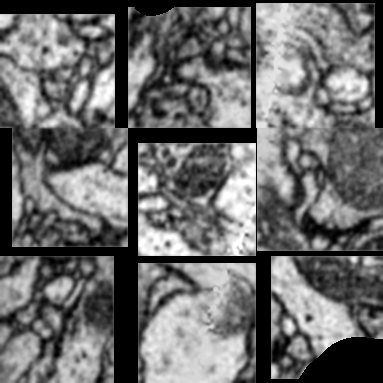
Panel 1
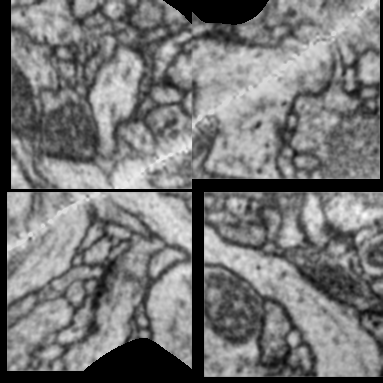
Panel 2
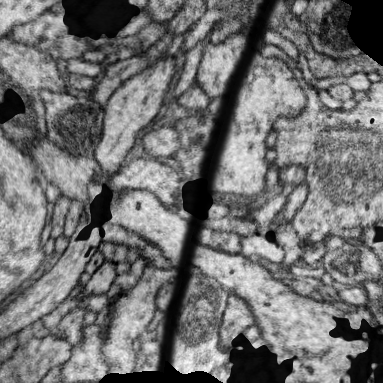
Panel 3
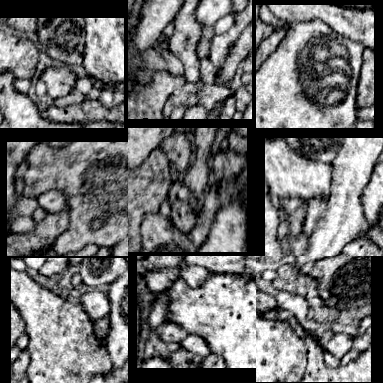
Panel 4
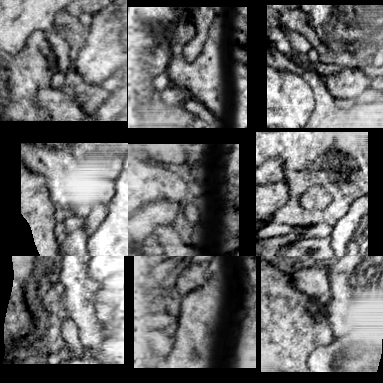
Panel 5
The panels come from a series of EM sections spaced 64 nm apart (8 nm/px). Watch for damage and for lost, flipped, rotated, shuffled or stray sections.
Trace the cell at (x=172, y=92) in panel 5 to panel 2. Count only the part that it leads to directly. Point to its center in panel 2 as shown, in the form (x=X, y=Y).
(x=165, y=95)

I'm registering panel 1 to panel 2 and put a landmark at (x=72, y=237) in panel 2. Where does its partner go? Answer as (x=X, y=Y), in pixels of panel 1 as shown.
(x=31, y=274)

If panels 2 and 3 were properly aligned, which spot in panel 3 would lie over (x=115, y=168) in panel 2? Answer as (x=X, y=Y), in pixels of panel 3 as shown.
(x=122, y=168)

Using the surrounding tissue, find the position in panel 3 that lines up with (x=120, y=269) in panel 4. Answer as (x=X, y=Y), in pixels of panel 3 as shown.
(x=364, y=268)

